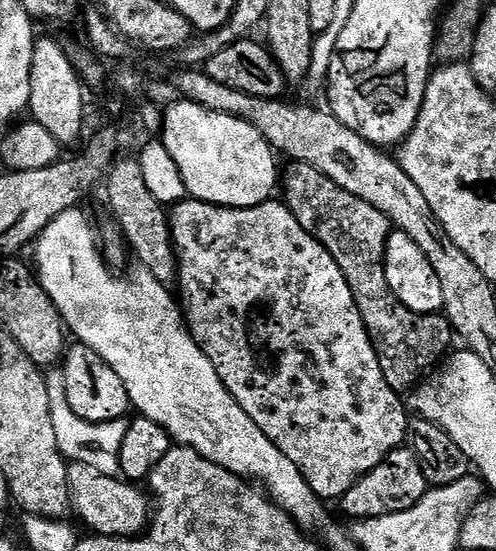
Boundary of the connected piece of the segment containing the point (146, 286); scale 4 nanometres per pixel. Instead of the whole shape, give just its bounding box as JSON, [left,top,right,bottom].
[34,206,328,534]

